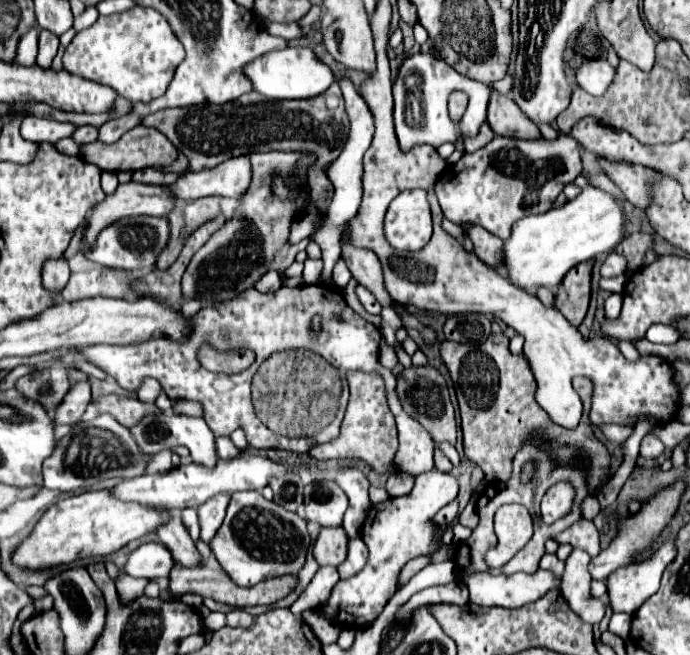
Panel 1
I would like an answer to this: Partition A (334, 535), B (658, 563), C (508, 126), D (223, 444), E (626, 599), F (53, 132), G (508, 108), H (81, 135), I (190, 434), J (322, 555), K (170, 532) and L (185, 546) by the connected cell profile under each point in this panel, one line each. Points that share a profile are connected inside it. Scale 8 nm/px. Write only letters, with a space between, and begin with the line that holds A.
A J
B E
C G
D
F
H
I
K L

